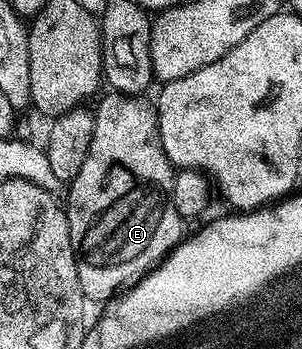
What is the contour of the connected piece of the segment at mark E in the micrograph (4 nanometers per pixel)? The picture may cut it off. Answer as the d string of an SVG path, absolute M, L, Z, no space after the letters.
M113 91L105 92L99 98L100 106L94 109L96 122L86 163L82 163L82 171L78 171L76 178L67 186L70 243L76 256L80 291L87 300L88 297L99 303L113 300L121 291L135 285L153 267L159 266L185 236L185 218L172 206L170 196L174 166L160 142L156 110L144 100L143 96L128 96Z

